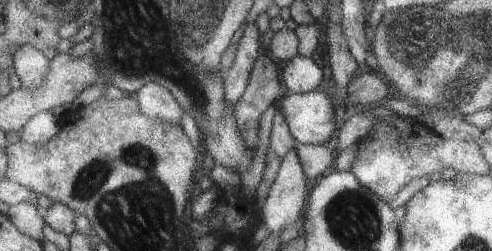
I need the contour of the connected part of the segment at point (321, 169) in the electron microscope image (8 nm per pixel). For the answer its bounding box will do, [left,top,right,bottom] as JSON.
[295,143,335,185]

